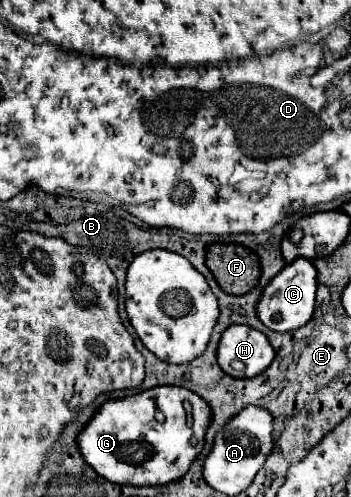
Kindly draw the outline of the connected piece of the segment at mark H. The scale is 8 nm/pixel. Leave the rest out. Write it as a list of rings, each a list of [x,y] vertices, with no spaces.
[[[230,325],[218,343],[218,365],[232,377],[256,377],[274,359],[266,335],[248,325]]]

